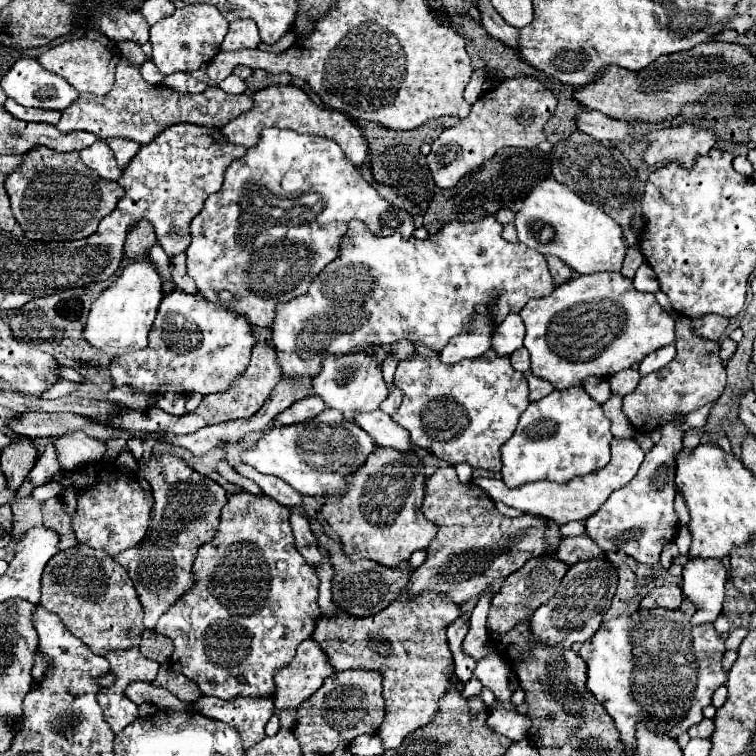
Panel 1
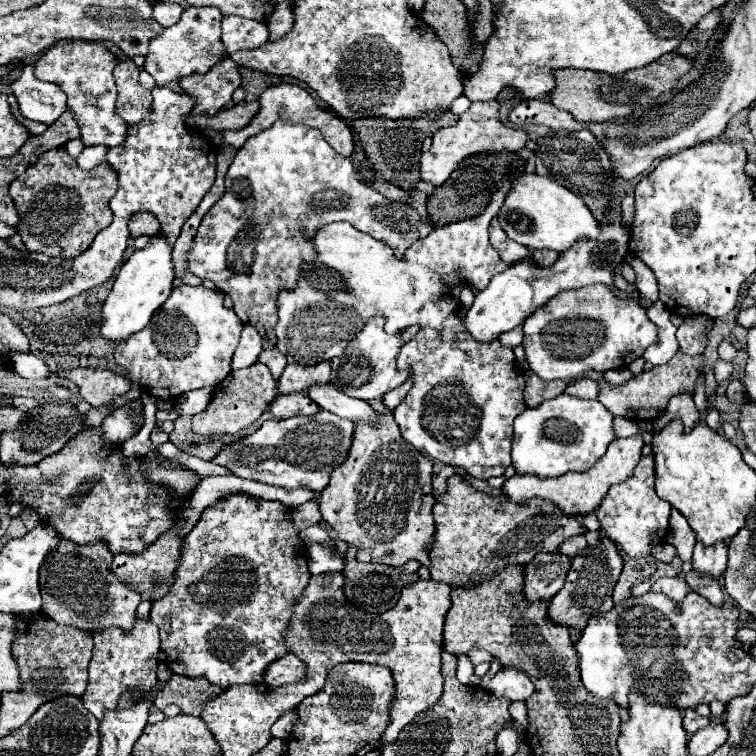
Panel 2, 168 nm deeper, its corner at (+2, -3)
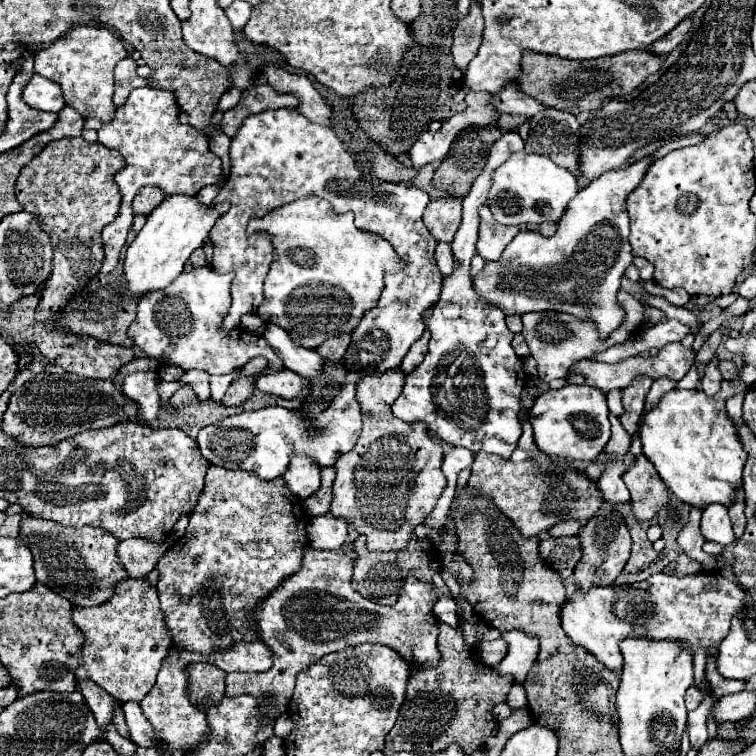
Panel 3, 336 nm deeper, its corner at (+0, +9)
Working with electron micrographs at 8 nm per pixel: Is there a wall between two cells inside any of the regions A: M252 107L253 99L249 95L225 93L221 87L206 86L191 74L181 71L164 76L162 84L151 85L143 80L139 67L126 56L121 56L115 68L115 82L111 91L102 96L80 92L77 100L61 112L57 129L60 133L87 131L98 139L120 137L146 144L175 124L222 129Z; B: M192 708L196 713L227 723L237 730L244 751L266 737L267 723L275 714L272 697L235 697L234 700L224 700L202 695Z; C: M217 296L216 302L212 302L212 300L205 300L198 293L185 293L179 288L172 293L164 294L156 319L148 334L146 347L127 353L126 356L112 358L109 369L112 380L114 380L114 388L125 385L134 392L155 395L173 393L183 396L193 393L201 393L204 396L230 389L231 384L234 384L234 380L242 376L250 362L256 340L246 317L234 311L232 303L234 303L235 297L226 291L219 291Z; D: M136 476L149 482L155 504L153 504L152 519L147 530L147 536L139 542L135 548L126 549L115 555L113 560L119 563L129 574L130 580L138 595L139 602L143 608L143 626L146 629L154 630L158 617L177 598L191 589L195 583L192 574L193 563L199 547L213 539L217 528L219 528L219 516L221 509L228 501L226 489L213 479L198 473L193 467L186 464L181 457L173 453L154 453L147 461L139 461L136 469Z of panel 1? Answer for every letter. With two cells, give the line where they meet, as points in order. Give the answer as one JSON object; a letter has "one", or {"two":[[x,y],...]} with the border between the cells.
{"A":{"two":[[162,84],[185,94],[201,92],[208,87]]},"B":"one","C":"one","D":"one"}

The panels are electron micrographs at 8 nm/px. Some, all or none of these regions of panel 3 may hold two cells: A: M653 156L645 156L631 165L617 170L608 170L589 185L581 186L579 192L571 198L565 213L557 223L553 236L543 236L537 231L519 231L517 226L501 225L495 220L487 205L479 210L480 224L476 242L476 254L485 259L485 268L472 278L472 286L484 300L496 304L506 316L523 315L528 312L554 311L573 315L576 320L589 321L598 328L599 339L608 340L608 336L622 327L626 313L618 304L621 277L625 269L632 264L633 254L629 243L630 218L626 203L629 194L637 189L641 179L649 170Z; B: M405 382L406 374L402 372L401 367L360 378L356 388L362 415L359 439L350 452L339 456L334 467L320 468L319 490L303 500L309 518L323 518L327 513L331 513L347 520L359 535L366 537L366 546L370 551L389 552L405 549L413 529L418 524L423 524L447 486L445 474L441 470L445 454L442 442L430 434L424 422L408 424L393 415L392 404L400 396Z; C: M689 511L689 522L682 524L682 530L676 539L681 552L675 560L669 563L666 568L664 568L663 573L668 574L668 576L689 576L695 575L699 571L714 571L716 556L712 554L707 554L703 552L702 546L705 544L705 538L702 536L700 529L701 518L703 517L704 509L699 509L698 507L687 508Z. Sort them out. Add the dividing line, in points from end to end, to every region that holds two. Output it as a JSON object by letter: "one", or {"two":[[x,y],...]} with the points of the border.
{"A":{"two":[[520,231],[508,242],[497,259],[486,261]]},"B":{"two":[[334,467],[335,477],[331,487],[330,512]]},"C":{"two":[[681,552],[687,553],[698,560],[702,570]]}}

